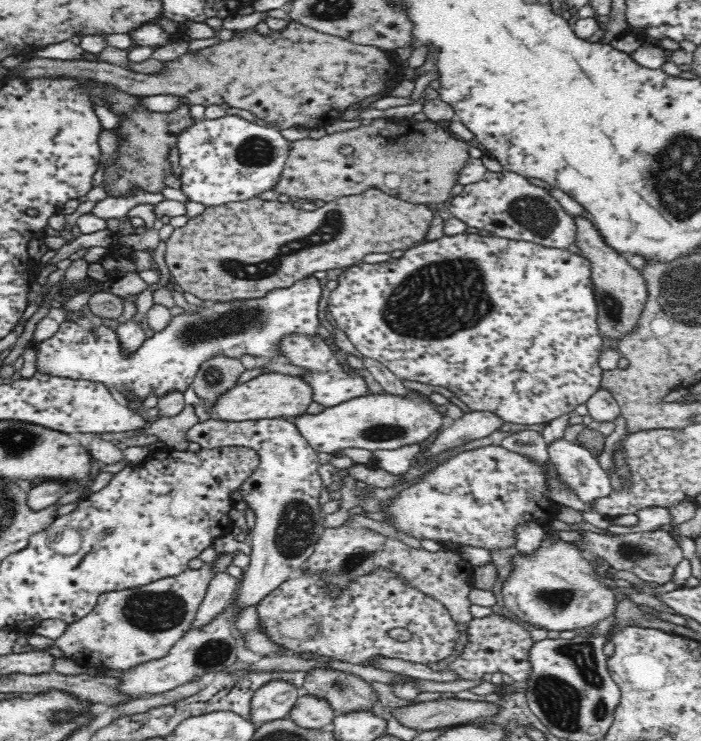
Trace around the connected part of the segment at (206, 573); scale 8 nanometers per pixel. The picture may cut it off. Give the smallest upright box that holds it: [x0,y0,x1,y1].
[54,565,216,670]

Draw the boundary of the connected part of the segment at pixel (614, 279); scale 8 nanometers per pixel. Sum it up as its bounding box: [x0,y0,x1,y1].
[574,216,648,338]

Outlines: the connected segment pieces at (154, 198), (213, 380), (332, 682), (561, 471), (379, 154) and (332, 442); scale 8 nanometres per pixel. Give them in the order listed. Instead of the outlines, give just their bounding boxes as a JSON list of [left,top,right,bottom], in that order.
[[91,190,166,220],[191,355,245,405],[303,668,378,715],[548,438,613,502],[273,118,470,205],[290,394,448,455]]

